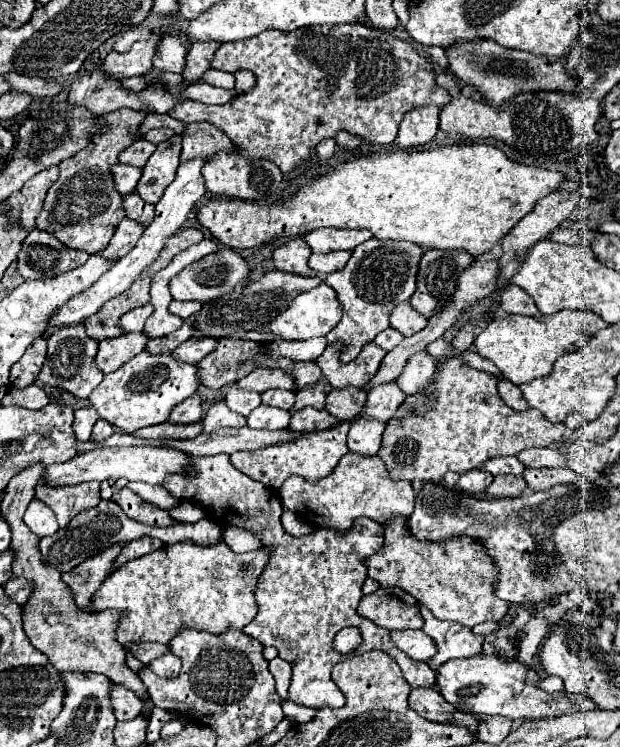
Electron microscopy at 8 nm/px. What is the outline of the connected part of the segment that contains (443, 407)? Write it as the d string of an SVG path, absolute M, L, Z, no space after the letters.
M453 357L441 367L437 379L435 409L423 417L389 421L383 433L379 457L385 461L389 477L399 481L441 481L447 471L465 473L497 455L517 455L527 447L547 447L563 437L565 425L547 421L537 409L513 411L497 393L497 379L477 371L461 357Z

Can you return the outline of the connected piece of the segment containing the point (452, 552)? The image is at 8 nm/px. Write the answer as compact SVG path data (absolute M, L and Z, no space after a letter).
M397 517L385 525L385 545L367 559L369 577L381 587L399 587L427 605L437 619L451 619L465 627L499 621L509 605L493 595L495 563L483 545L469 537L447 541L417 541L407 533L405 519Z

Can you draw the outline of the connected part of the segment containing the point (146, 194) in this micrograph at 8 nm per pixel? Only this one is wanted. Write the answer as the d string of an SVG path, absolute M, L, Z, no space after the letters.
M173 135L169 141L157 145L155 153L143 167L143 175L137 185L137 193L143 197L145 203L151 205L159 203L163 189L171 185L173 173L179 167L179 155L181 155L181 135Z

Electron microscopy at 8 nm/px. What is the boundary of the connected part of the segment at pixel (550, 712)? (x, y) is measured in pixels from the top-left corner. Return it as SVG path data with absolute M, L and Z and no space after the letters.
M475 655L471 659L453 659L441 665L437 671L435 687L447 703L455 705L463 713L473 715L501 715L511 721L515 719L551 719L575 711L591 711L595 703L583 695L545 693L535 685L525 685L527 667L519 661L509 661L499 655Z

